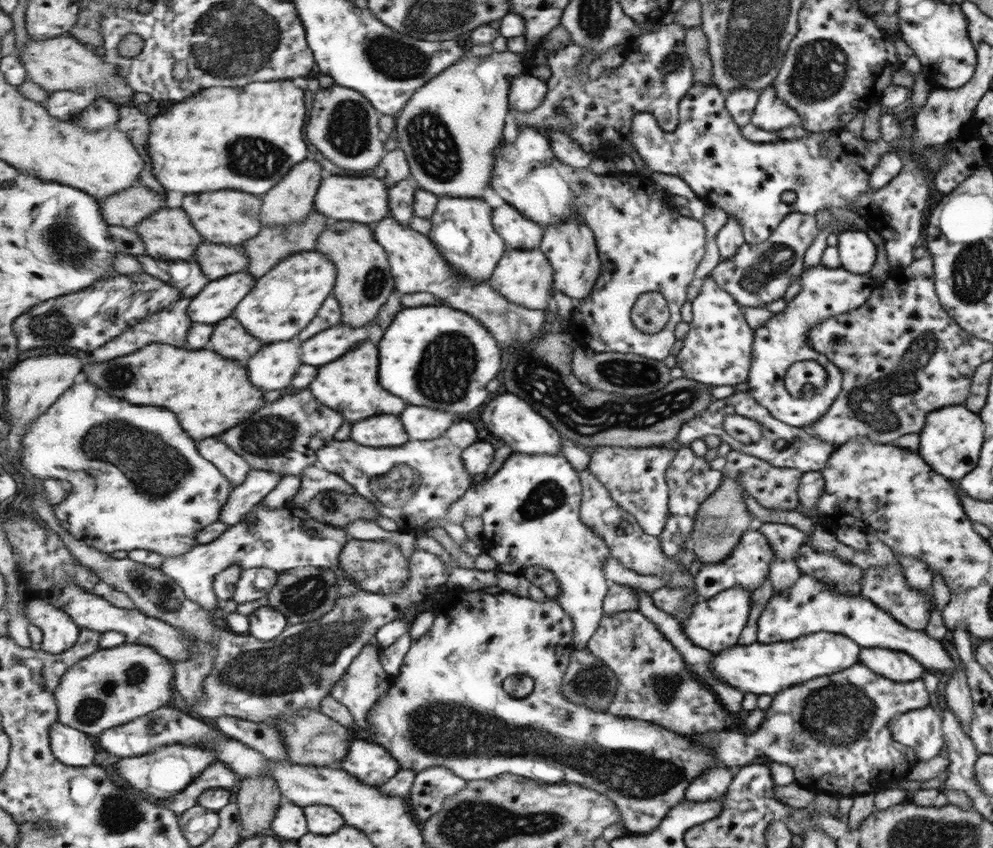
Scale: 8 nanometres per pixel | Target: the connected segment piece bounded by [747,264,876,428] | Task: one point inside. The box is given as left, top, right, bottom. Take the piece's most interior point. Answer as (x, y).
(825, 292)

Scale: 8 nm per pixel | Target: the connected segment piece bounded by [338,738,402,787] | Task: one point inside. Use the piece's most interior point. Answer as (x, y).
(372, 764)

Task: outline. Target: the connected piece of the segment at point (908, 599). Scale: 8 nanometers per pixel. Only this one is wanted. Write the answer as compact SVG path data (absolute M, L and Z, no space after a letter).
M897 563L885 565L883 568L868 567L867 570L863 572L861 588L857 590L857 593L862 597L866 597L867 600L874 602L886 613L890 613L896 621L900 621L903 625L906 625L907 628L917 631L924 630L933 611L930 596L921 591L912 589L910 585L907 584L902 567Z

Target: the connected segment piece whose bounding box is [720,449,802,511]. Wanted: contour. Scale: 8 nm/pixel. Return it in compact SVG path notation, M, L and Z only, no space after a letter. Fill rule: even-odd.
M729 449L724 456L725 464L720 470L721 474L736 480L751 498L755 499L763 508L779 509L793 511L798 508L798 496L796 493L798 482L802 472L794 468L777 468L771 466L764 460L754 456L739 452L735 449Z

